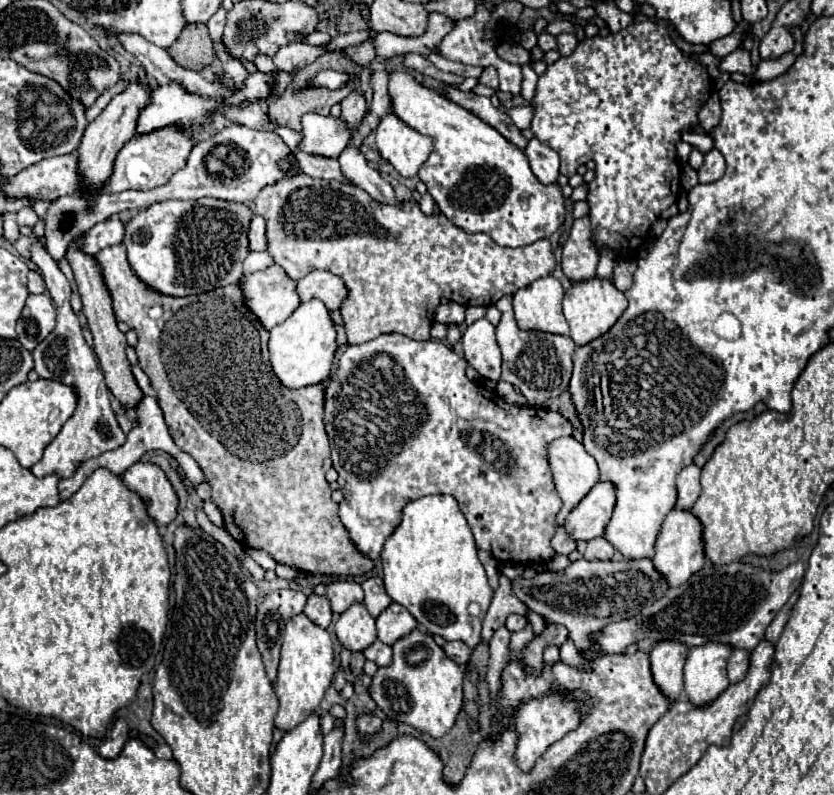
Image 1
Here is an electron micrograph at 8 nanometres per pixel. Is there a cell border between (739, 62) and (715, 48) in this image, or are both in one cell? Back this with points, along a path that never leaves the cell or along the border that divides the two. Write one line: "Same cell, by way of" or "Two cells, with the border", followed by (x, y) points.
Two cells, with the border (721, 58), (724, 58), (728, 55), (732, 55), (732, 53), (735, 50), (737, 50), (737, 48), (742, 48), (744, 46)

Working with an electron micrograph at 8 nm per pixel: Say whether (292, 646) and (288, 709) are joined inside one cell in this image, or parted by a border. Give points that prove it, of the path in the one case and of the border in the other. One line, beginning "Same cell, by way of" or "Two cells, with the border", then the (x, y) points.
Same cell, by way of (293, 678)

